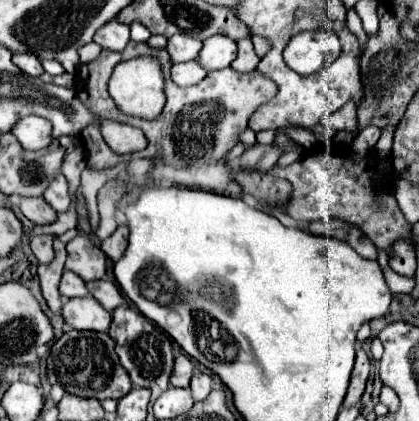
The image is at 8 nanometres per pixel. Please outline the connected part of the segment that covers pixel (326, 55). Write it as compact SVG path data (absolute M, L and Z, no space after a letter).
M332 30L300 32L288 42L284 62L298 74L314 74L336 60L338 54L340 40Z

